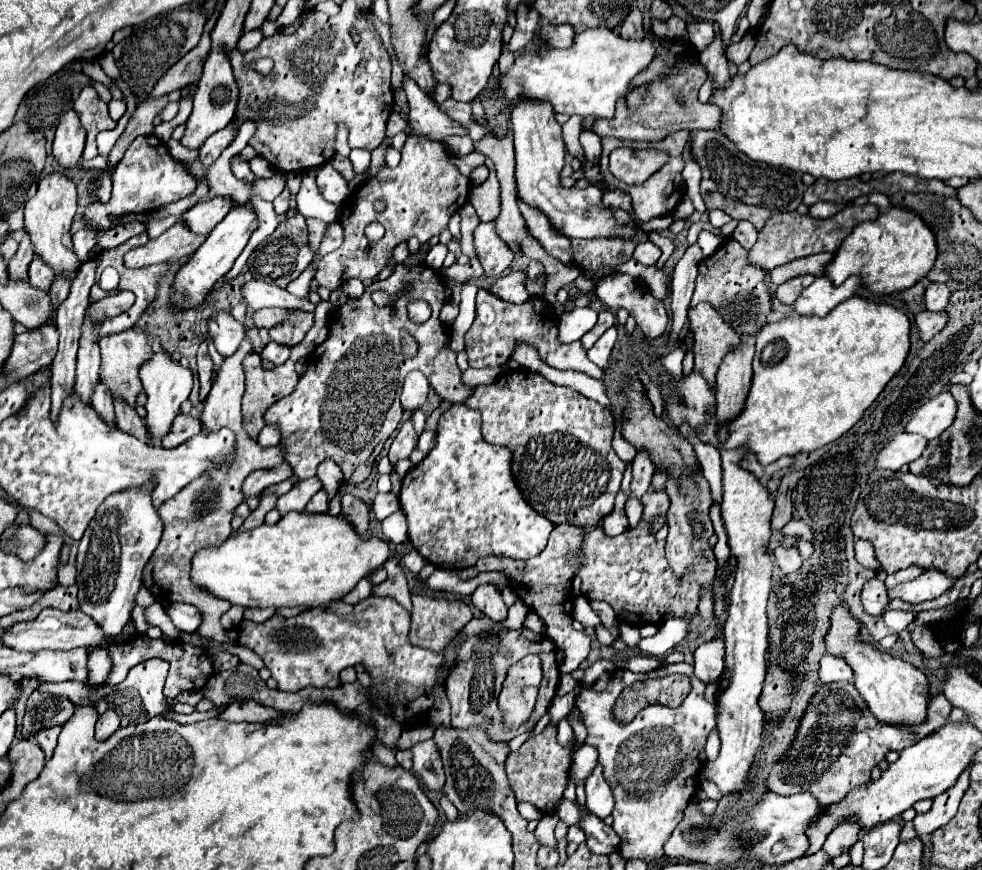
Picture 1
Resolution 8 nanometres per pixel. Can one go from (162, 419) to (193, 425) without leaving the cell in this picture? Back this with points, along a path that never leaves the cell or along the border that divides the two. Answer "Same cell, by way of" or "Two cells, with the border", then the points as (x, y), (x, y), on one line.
Two cells, with the border (160, 446), (161, 442), (164, 440), (164, 437), (166, 437), (166, 435), (170, 433), (174, 419), (179, 414), (181, 414), (183, 410)

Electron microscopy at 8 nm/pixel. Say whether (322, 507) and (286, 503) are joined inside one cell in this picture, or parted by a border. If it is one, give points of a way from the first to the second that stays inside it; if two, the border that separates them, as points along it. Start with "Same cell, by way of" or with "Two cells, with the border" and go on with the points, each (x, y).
Two cells, with the border (305, 512), (306, 505), (310, 502), (310, 499), (323, 488)

